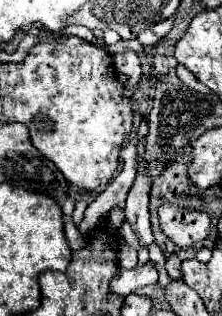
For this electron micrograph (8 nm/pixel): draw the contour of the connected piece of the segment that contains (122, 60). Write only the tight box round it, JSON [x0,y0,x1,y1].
[113,51,142,93]

